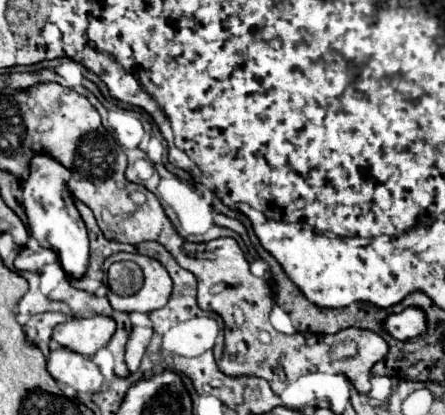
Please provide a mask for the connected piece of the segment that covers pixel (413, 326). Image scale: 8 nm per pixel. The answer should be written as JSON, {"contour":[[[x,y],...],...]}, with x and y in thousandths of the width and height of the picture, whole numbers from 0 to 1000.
{"contour":[[[912,740],[899,754],[876,754],[858,773],[858,793],[894,822],[917,822],[957,798],[957,759],[935,740]]]}

